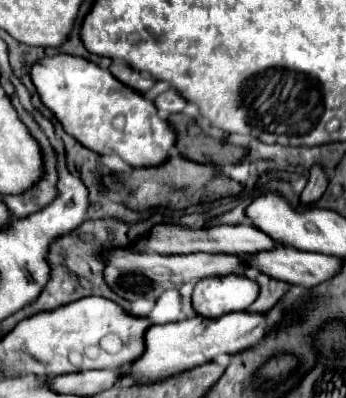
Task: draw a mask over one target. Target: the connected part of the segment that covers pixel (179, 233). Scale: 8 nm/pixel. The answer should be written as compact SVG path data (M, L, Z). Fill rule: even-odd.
M244 222L238 226L214 226L214 228L202 228L202 230L188 230L178 226L156 226L152 230L152 236L146 238L138 252L156 252L156 254L192 254L192 252L208 252L208 254L252 254L252 252L264 252L272 246L280 246L276 240L272 240L268 234L260 232L254 224Z

